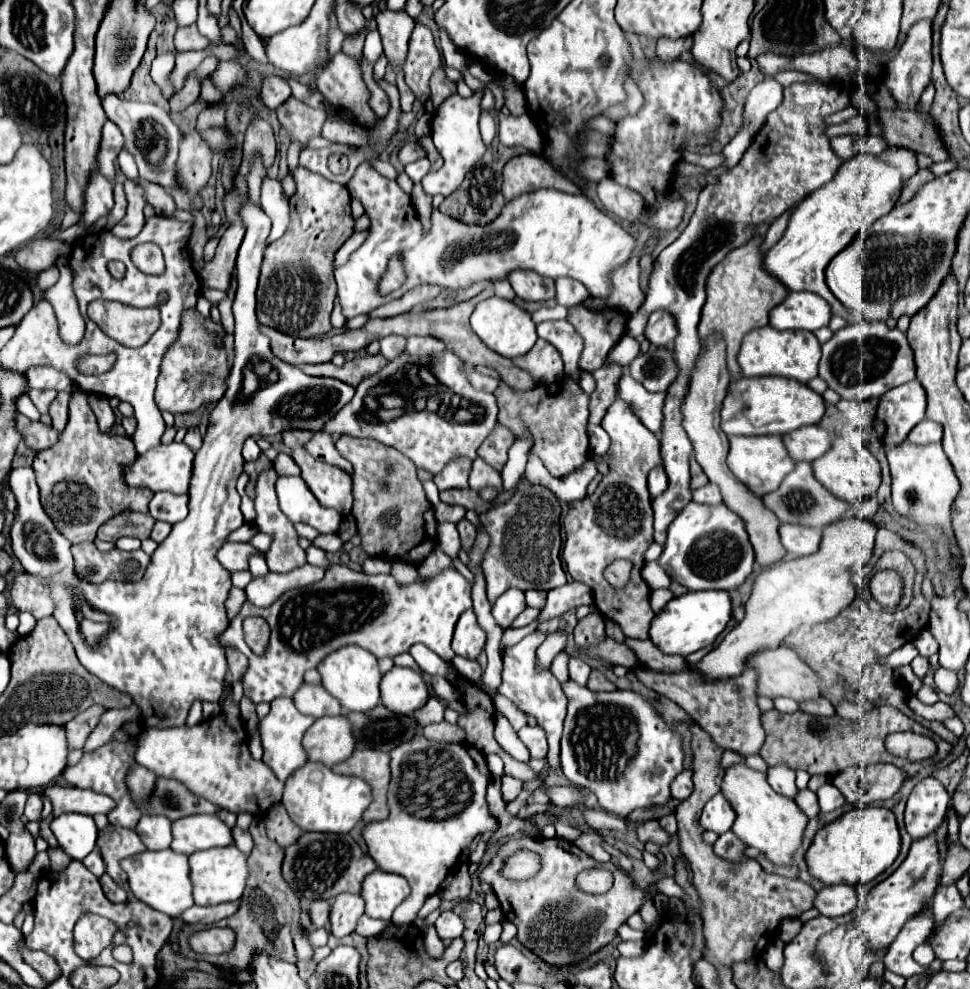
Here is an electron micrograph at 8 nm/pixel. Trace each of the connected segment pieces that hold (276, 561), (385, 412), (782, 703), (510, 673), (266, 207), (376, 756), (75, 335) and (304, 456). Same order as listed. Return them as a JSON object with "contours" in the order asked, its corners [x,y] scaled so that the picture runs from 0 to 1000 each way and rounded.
{"contours":[[[[281,471],[273,473],[269,479],[267,479],[267,485],[265,485],[265,491],[263,491],[263,516],[265,519],[265,532],[271,540],[279,540],[281,548],[277,552],[277,556],[273,558],[273,566],[275,566],[275,572],[279,578],[298,578],[302,574],[308,574],[312,572],[316,566],[314,566],[314,556],[308,554],[306,550],[306,538],[302,534],[302,530],[296,526],[296,522],[288,516],[288,509],[286,499],[284,499],[284,485],[286,485],[286,479],[281,475]]],[[[420,340],[420,348],[415,358],[405,362],[391,376],[374,382],[368,390],[364,404],[341,425],[333,435],[341,439],[360,439],[370,443],[385,443],[403,451],[418,461],[422,461],[428,471],[440,473],[442,477],[453,477],[461,467],[469,463],[492,463],[492,453],[506,439],[512,429],[512,404],[508,398],[500,394],[492,394],[486,390],[479,368],[469,356],[448,340]]],[[[799,706],[797,716],[803,720],[820,720],[824,716],[824,712],[818,706]]],[[[552,637],[545,643],[541,643],[535,651],[519,659],[519,690],[512,696],[512,700],[525,706],[537,720],[541,720],[541,724],[549,724],[564,742],[566,760],[576,760],[576,748],[585,720],[585,704],[578,698],[578,692],[570,684],[570,679],[566,675],[556,675],[554,671],[554,655],[562,649],[562,645],[564,645],[562,639]]],[[[273,180],[269,188],[269,208],[271,208],[271,214],[281,224],[281,231],[277,237],[277,245],[281,245],[290,241],[298,231],[298,202],[292,196],[288,182]]],[[[366,758],[356,770],[345,772],[343,779],[349,783],[360,783],[360,785],[370,785],[382,793],[385,799],[385,811],[374,823],[376,831],[385,829],[395,829],[401,825],[401,815],[399,815],[399,797],[403,791],[403,777],[401,777],[403,764],[395,758]]],[[[67,261],[61,263],[61,267],[57,267],[63,275],[63,281],[59,287],[55,287],[48,295],[46,295],[46,303],[51,303],[51,307],[57,313],[59,320],[59,328],[61,328],[61,340],[67,348],[77,350],[86,344],[88,338],[88,324],[81,317],[79,311],[79,301],[75,295],[75,289],[71,289],[71,281],[73,281],[73,271],[69,267]]],[[[292,437],[294,451],[300,453],[304,469],[310,473],[310,483],[319,489],[319,495],[335,514],[345,514],[358,520],[364,512],[364,485],[347,471],[329,467],[314,455],[314,447],[323,443],[323,437]]]]}

